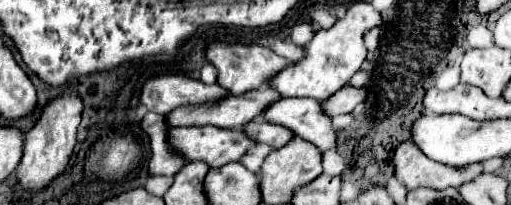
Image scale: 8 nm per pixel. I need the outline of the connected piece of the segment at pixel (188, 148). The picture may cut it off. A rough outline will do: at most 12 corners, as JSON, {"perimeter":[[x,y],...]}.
{"perimeter":[[170,127],[184,161],[222,167],[254,145],[242,131]]}

